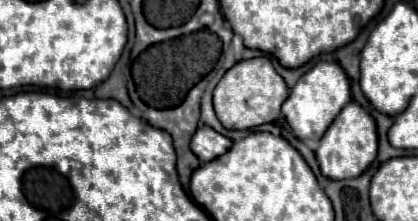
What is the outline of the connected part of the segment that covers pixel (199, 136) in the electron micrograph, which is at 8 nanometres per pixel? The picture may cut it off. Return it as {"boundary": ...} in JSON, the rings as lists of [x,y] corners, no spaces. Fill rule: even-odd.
{"boundary":[[[198,124],[194,136],[192,136],[192,142],[190,142],[190,148],[192,152],[198,156],[200,162],[210,162],[218,156],[222,156],[224,152],[228,152],[232,146],[232,140],[218,134],[214,128],[206,126],[206,124]]]}

